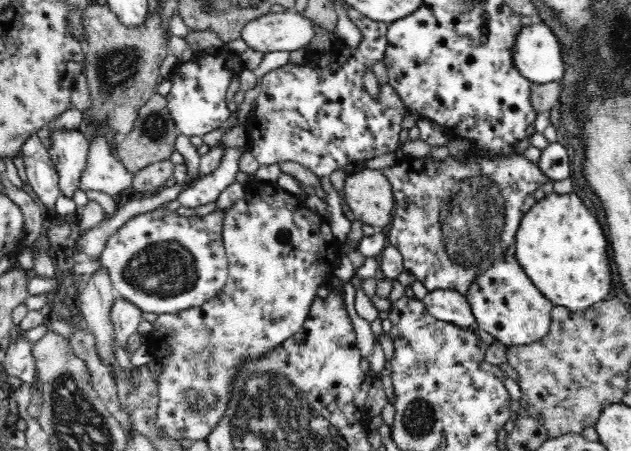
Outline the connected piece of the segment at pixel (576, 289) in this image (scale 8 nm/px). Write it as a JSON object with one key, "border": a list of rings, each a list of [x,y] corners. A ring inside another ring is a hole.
{"border":[[[539,194],[538,200],[523,214],[515,235],[514,256],[524,273],[553,306],[571,311],[585,311],[598,301],[606,299],[612,287],[612,269],[608,251],[578,251],[594,249],[596,221],[586,215],[580,197],[567,194]],[[588,231],[590,233],[584,233]]]}

